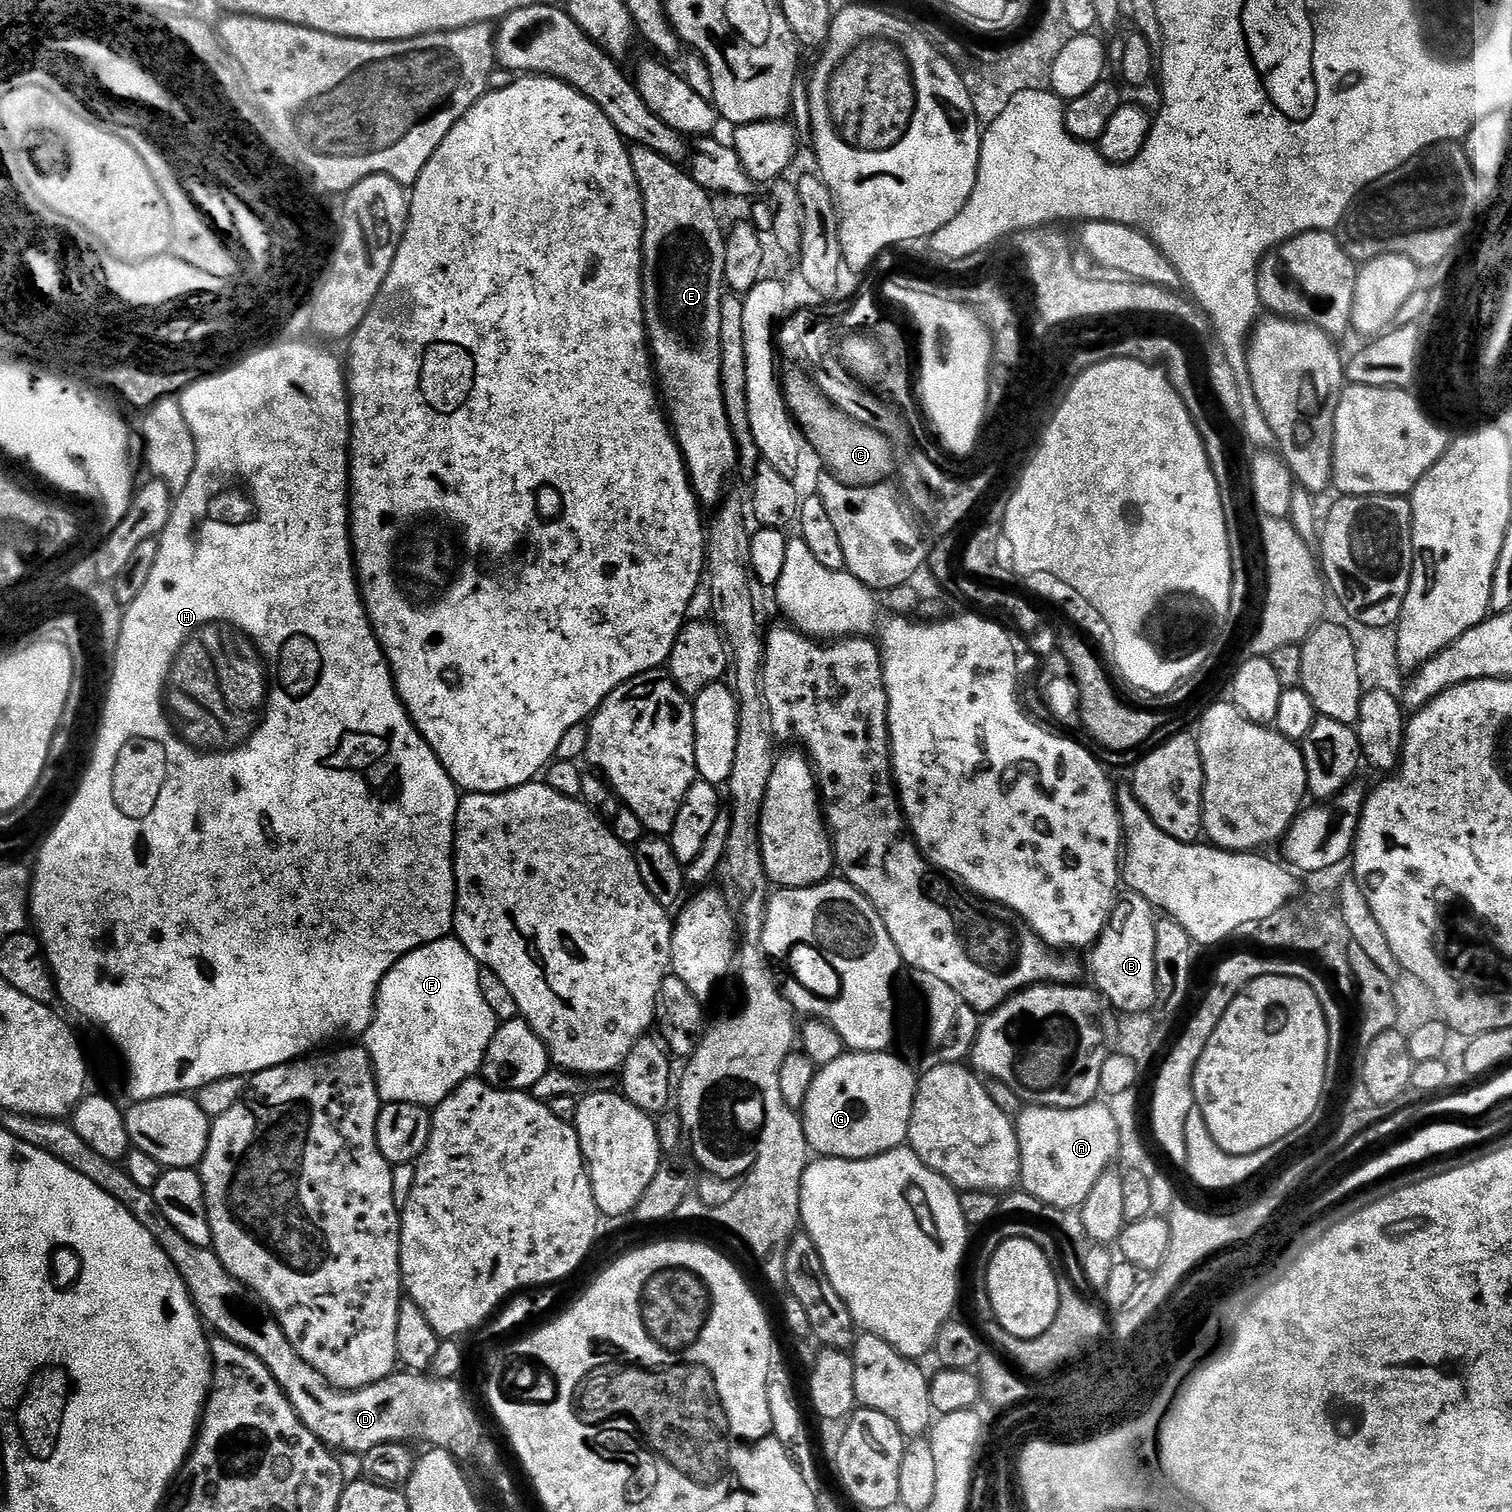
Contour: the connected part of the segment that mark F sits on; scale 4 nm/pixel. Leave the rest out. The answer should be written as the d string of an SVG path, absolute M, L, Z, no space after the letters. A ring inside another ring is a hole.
M449 934L442 940L435 940L429 944L423 944L418 950L406 954L401 958L400 963L395 964L394 967L384 975L380 983L380 989L376 992L376 1007L372 1009L372 1021L369 1022L367 1028L365 1028L362 1033L362 1039L364 1039L364 1041L362 1041L362 1047L364 1051L368 1053L368 1057L372 1059L372 1073L376 1076L376 1089L384 1104L406 1102L407 1104L422 1104L425 1106L438 1105L443 1102L462 1081L473 1079L473 1077L483 1069L486 1050L494 1038L498 1021L494 1013L490 1010L490 1006L486 1006L486 1002L482 998L482 988L478 986L480 969L480 965L477 964L476 959L470 954L470 950L466 950L466 946L462 946L462 942L457 940L455 935Z

